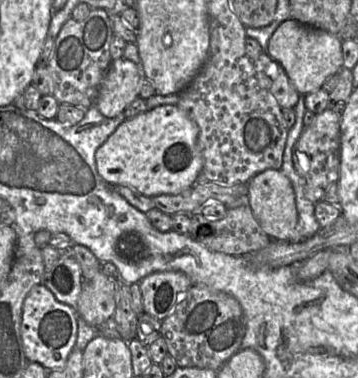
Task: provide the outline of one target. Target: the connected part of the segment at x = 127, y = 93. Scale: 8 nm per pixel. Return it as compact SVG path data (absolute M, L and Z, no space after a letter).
M120 58L112 60L100 84L96 107L102 115L114 118L139 97L142 65Z

